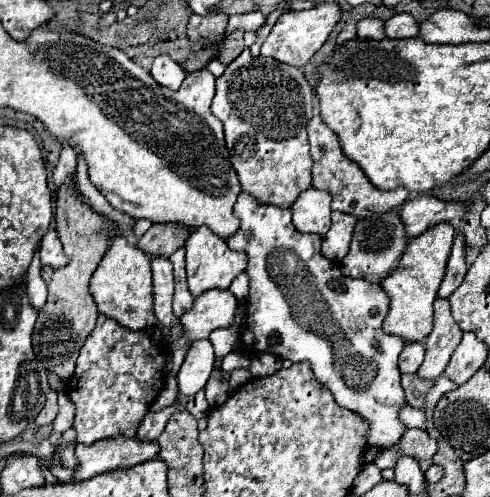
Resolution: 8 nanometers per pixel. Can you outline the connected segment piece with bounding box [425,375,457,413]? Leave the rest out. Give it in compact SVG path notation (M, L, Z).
M441 375L441 377L437 379L435 387L433 387L433 389L429 391L429 395L427 395L427 407L425 407L425 413L429 413L429 411L435 407L435 403L437 403L445 393L453 391L455 387L457 387L457 383L453 383L449 377Z

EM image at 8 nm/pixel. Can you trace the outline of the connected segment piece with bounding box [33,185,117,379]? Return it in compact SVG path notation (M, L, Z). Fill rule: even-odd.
M63 185L59 189L55 221L69 263L59 269L43 267L43 279L47 281L49 297L45 307L39 311L39 319L35 321L33 347L45 369L57 373L61 379L67 379L73 375L79 349L95 329L95 321L99 317L95 301L89 293L89 281L105 251L109 249L111 237L117 235L117 225L115 221L91 209L91 205L81 199L81 193L75 189L75 185Z

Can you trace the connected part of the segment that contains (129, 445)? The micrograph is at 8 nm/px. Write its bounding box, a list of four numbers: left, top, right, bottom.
[75,437,159,481]

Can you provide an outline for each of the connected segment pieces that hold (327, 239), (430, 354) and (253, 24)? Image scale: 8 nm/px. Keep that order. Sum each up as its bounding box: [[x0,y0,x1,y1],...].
[[322,213,357,263],[417,299,461,379],[227,13,267,33]]

